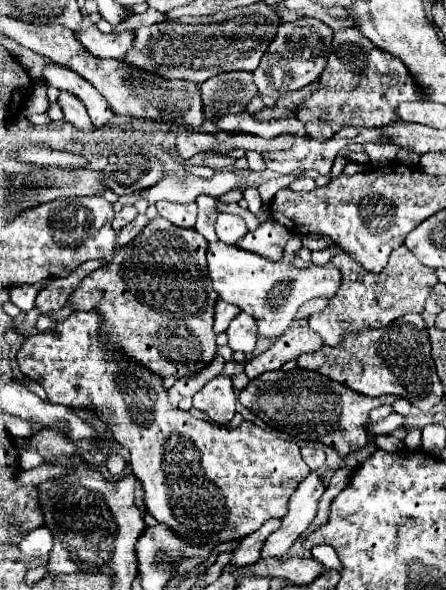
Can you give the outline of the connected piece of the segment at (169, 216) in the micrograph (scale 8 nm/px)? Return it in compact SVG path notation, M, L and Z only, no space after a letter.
M161 201L161 205L157 205L157 211L163 219L171 221L177 227L185 227L185 229L195 227L195 219L197 219L197 205L195 203L179 205L179 203Z

